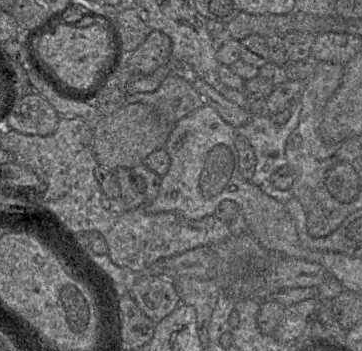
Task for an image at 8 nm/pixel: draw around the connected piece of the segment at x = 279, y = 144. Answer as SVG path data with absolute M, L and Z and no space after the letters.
M299 100L292 102L291 115L283 125L277 125L272 121L272 116L250 115L249 121L238 128L235 128L236 136L244 136L250 143L256 156L256 166L254 174L250 179L251 183L259 187L265 194L271 196L282 204L286 204L292 197L289 190L279 190L271 183L271 176L281 167L287 165L285 157L285 144L289 135L296 129L299 122L302 105Z

